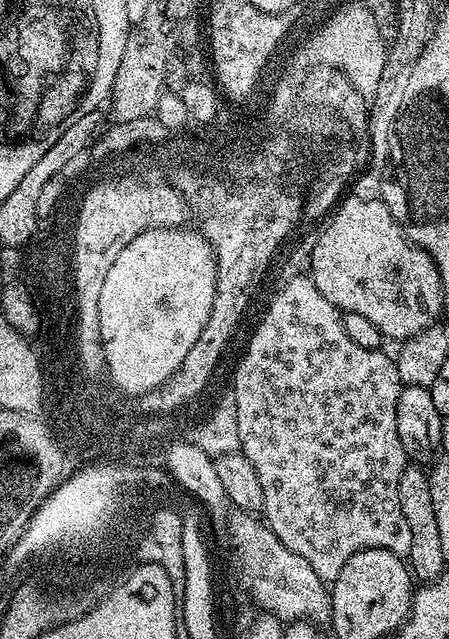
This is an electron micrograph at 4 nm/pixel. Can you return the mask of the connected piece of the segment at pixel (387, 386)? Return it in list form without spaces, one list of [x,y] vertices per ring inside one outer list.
[[[305,274],[294,278],[287,287],[287,292],[276,300],[275,307],[268,314],[263,327],[257,332],[252,342],[248,357],[240,366],[237,384],[233,387],[236,409],[238,410],[238,438],[240,451],[250,458],[250,466],[258,473],[258,482],[262,486],[263,519],[268,528],[278,534],[278,542],[286,546],[294,554],[299,554],[310,562],[314,574],[325,582],[331,582],[342,574],[342,566],[355,552],[364,548],[385,548],[390,554],[406,558],[410,554],[410,525],[407,524],[402,510],[398,506],[398,482],[402,479],[402,470],[406,467],[406,457],[402,450],[402,442],[398,438],[398,394],[402,385],[398,378],[395,359],[388,356],[380,348],[363,348],[358,342],[350,342],[350,334],[346,334],[344,321],[339,308],[336,308],[314,286],[311,275]]]

